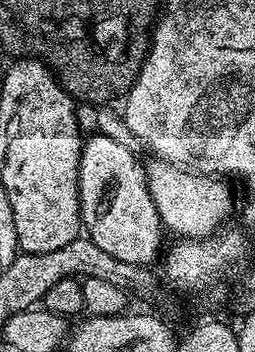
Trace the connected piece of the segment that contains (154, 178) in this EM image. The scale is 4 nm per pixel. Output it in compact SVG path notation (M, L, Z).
M153 159L150 162L146 164L148 190L159 211L162 226L178 238L214 236L233 211L233 191L228 186L230 184L224 178L194 173L193 170L167 164L166 161Z

